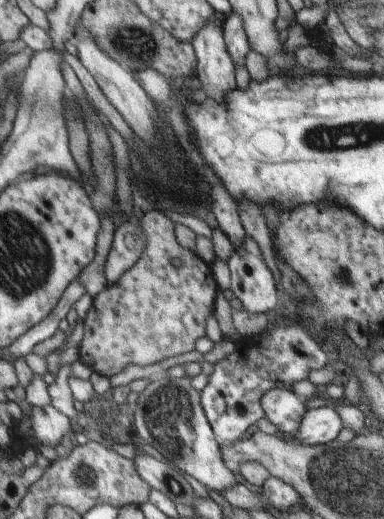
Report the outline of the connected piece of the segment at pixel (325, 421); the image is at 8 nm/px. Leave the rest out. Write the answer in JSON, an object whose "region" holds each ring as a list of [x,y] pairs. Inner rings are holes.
{"region":[[[319,407],[308,410],[292,438],[298,438],[300,444],[304,445],[325,445],[336,439],[342,429],[341,416],[334,408]]]}

